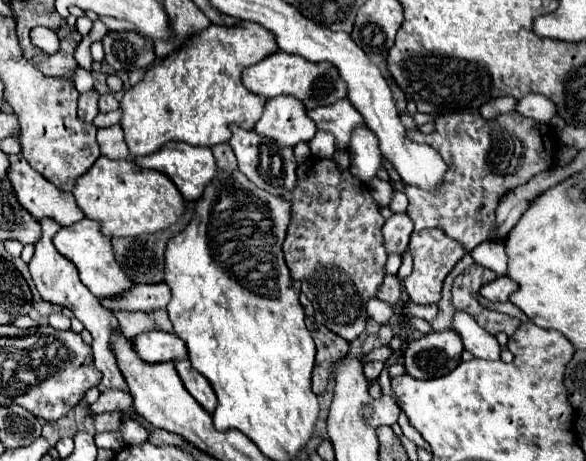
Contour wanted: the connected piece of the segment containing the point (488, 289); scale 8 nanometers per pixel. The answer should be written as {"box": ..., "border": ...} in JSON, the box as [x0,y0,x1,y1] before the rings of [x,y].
{"box":[480,276,518,302],"border":[[[500,276],[494,282],[480,288],[480,294],[490,302],[508,302],[510,294],[518,290],[518,284],[508,276]]]}

